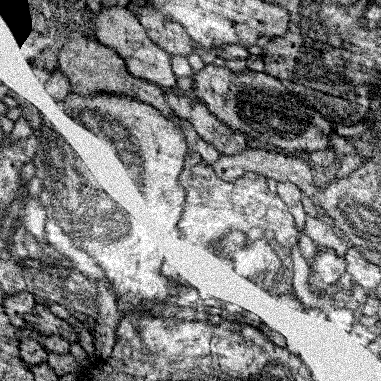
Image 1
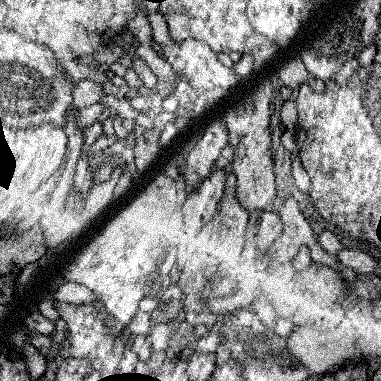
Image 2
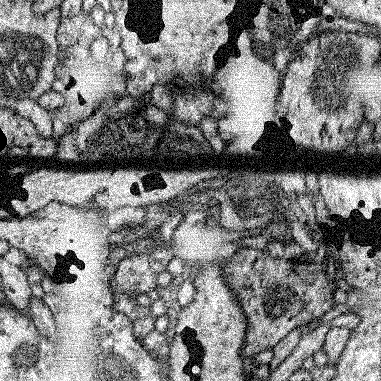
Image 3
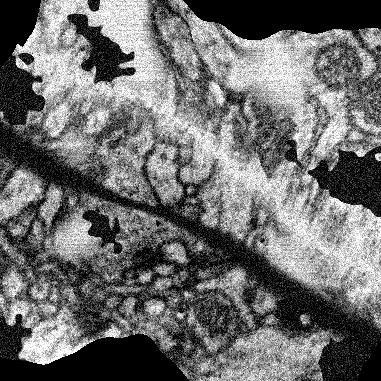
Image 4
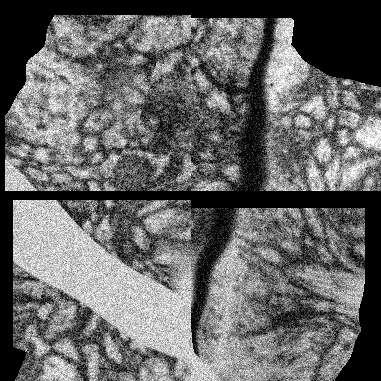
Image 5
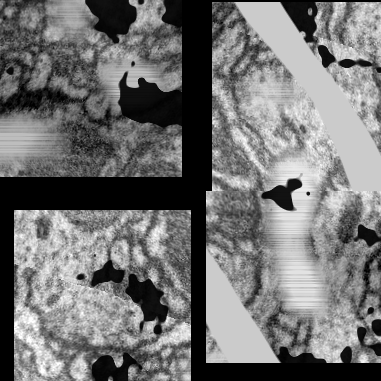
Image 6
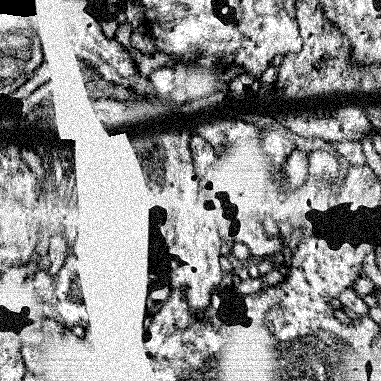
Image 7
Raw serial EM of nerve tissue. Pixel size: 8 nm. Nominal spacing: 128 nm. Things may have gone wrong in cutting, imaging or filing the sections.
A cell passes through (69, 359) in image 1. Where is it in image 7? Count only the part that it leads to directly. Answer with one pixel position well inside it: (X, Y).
(53, 331)

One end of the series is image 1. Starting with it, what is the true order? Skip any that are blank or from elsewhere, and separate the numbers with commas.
1, 7, 3, 5, 2, 4, 6

